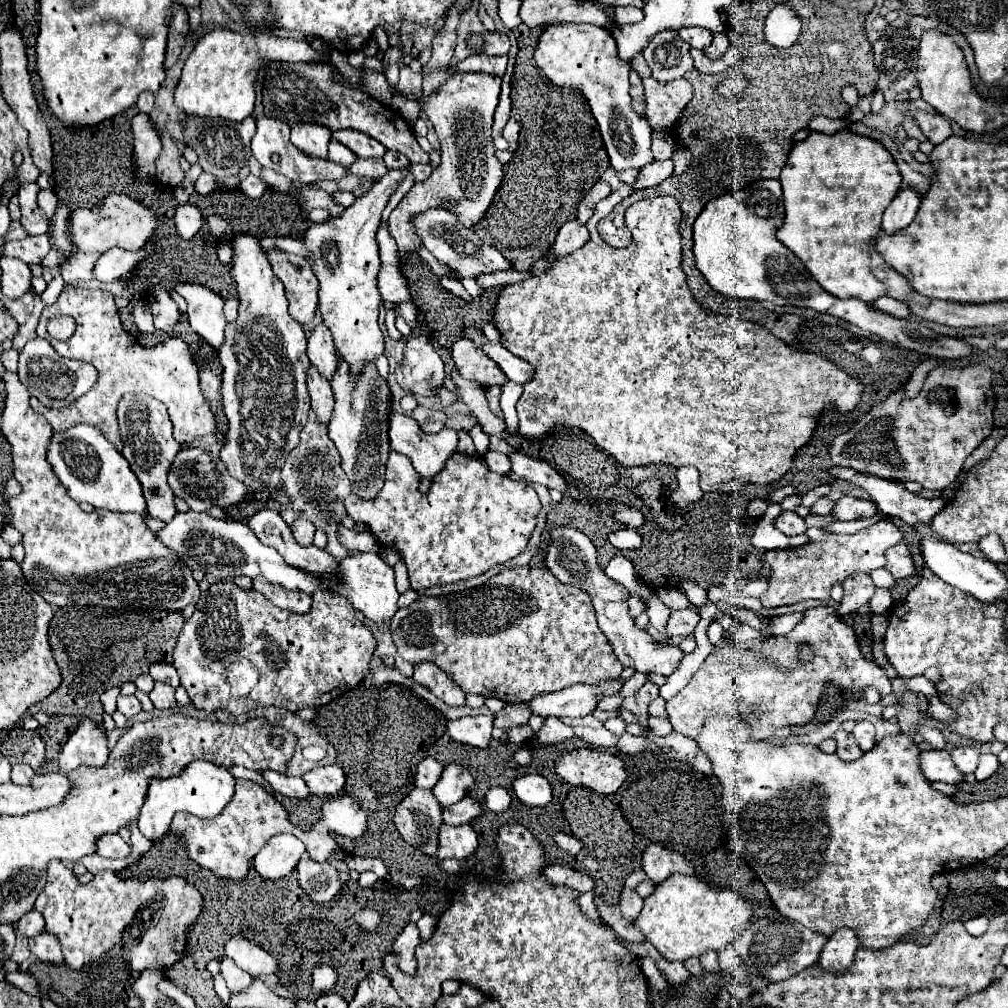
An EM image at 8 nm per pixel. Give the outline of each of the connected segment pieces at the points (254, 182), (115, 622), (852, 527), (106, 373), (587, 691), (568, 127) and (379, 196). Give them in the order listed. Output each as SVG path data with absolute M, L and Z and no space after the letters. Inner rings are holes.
M249 175L247 179L241 181L241 191L243 191L247 197L253 197L253 199L261 197L263 191L265 191L265 187L267 187L267 183L265 183L263 179L255 177L255 175Z
M61 607L55 611L55 617L49 627L49 643L55 655L57 665L61 667L63 681L55 693L51 693L43 703L33 707L33 713L43 711L47 715L63 713L77 719L89 717L101 725L101 701L99 695L109 687L121 687L125 681L135 681L141 673L149 673L149 665L155 661L171 661L175 637L183 627L185 619L181 611L167 613L163 609L107 609L107 607Z
M876 514L871 518L861 519L857 521L851 521L851 522L835 521L827 524L825 526L825 530L839 534L855 534L879 522L880 520L882 520L882 515Z
M65 285L59 299L51 305L51 307L45 307L43 313L41 313L41 319L39 319L39 325L37 325L37 335L41 339L47 339L51 343L51 347L61 353L63 357L69 357L69 359L83 359L91 365L95 365L95 369L99 371L99 377L97 377L97 383L83 395L79 397L77 401L73 401L69 407L65 409L49 409L45 405L41 405L37 399L29 399L31 407L41 413L53 427L53 431L67 431L69 427L77 425L77 423L89 423L89 425L95 425L103 431L103 435L107 437L107 441L111 441L115 445L117 451L123 449L123 441L121 441L121 433L119 433L119 425L117 425L117 415L115 415L115 409L117 409L117 403L119 399L123 397L123 393L145 393L149 397L155 397L159 399L163 405L167 405L169 409L169 417L171 417L171 423L173 423L173 429L175 429L175 439L179 443L191 443L193 439L197 437L203 437L203 435L209 435L213 429L215 429L215 417L199 389L199 369L193 361L193 355L187 347L187 343L179 337L175 339L167 339L165 343L159 343L155 347L143 347L135 341L133 335L129 335L123 325L121 325L121 319L119 319L119 313L117 313L117 307L115 307L115 301L113 301L113 295L109 291L103 291L103 289L85 289L85 287L75 287L75 285ZM55 315L71 315L77 323L77 329L75 333L67 339L67 341L57 341L53 339L45 325L51 317Z
M623 679L601 681L599 685L571 685L563 691L543 693L529 703L535 715L543 717L585 717L591 715L597 703L607 695L617 695L623 687Z
M523 27L521 33L515 35L517 41L521 41L521 47L517 53L517 65L511 79L511 99L513 99L511 117L521 125L519 149L515 151L515 159L505 165L505 179L495 195L493 205L489 207L485 219L473 227L473 231L485 245L489 243L497 247L513 263L517 271L529 271L529 267L535 261L539 261L539 255L551 249L561 225L577 217L579 201L605 173L605 169L609 167L609 157L597 121L587 105L587 99L579 93L579 89L567 89L551 83L549 79L539 79L539 67L531 59L531 53L537 45L535 29Z
M407 169L387 171L341 215L331 217L327 223L311 225L305 231L303 241L297 241L293 237L267 236L261 239L261 245L265 249L285 249L287 253L303 255L311 263L319 279L319 309L323 313L323 323L331 329L337 353L351 365L351 373L355 377L363 369L365 361L375 361L375 357L383 353L383 335L377 323L381 303L377 273L381 261L375 235L381 223L381 213L405 175Z

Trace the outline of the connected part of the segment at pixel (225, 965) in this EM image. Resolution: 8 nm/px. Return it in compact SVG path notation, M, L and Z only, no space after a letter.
M225 957L223 963L221 963L221 975L223 975L223 979L227 983L227 989L231 993L241 993L253 983L253 977L247 971L239 969L229 957Z

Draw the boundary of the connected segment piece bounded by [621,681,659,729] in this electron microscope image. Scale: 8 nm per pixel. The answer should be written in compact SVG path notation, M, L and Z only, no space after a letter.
M647 681L637 693L624 699L621 708L632 712L637 717L637 725L647 729L649 727L648 706L655 697L659 697L659 687L651 681Z

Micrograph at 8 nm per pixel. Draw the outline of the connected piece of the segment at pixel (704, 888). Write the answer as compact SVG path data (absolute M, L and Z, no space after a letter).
M671 875L663 885L657 885L655 893L645 899L645 907L635 921L647 941L669 961L685 961L699 957L705 951L723 951L751 925L753 907L733 889L711 889L695 875Z

